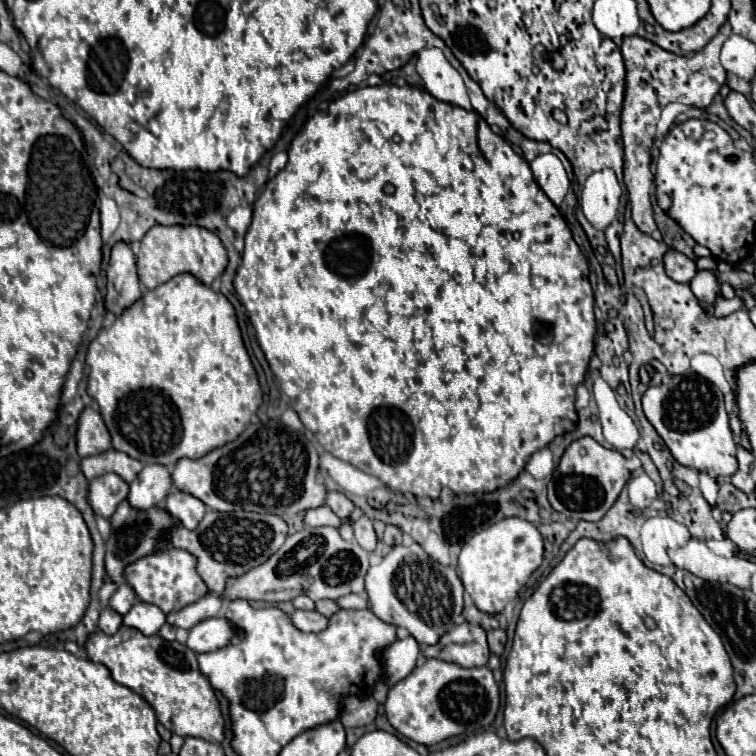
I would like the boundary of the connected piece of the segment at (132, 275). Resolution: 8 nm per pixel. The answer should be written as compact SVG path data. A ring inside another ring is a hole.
M115 244L107 268L105 310L121 316L141 298L141 284L135 270L135 256L129 244Z

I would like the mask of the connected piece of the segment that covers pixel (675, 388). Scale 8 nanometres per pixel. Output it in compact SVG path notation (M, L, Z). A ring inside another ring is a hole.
M673 376L669 384L651 386L643 394L643 412L679 464L695 468L699 472L707 472L713 478L733 476L737 472L737 444L729 428L723 394L703 376Z

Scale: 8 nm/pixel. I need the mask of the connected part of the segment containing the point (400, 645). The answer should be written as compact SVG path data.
M413 636L405 640L395 640L391 646L383 650L383 678L387 686L395 686L399 680L407 678L415 668L419 658L419 644L415 644Z

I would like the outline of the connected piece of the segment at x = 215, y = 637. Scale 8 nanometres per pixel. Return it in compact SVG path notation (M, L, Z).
M207 618L189 630L187 646L197 654L213 652L213 650L229 644L233 634L235 634L235 628L231 628L231 624L227 624L227 620Z

